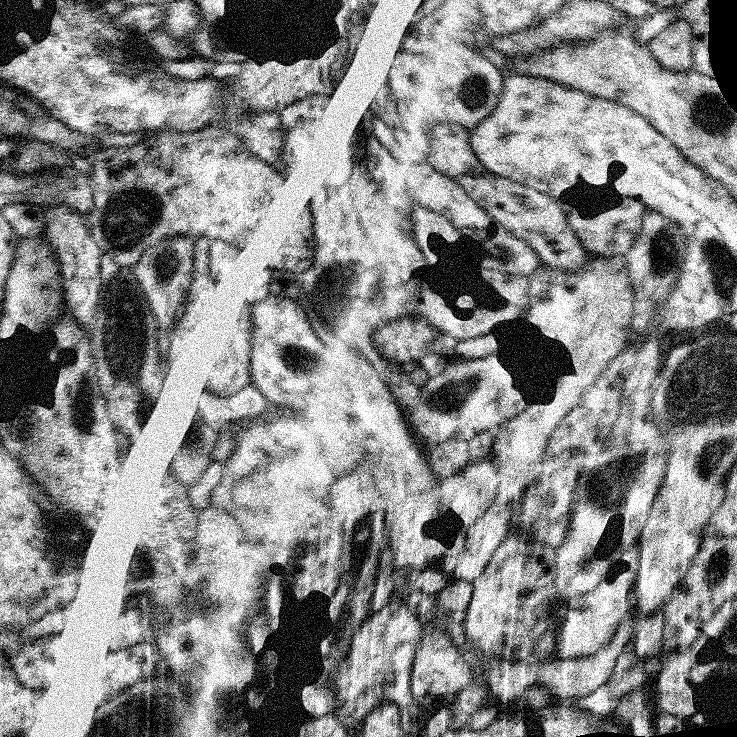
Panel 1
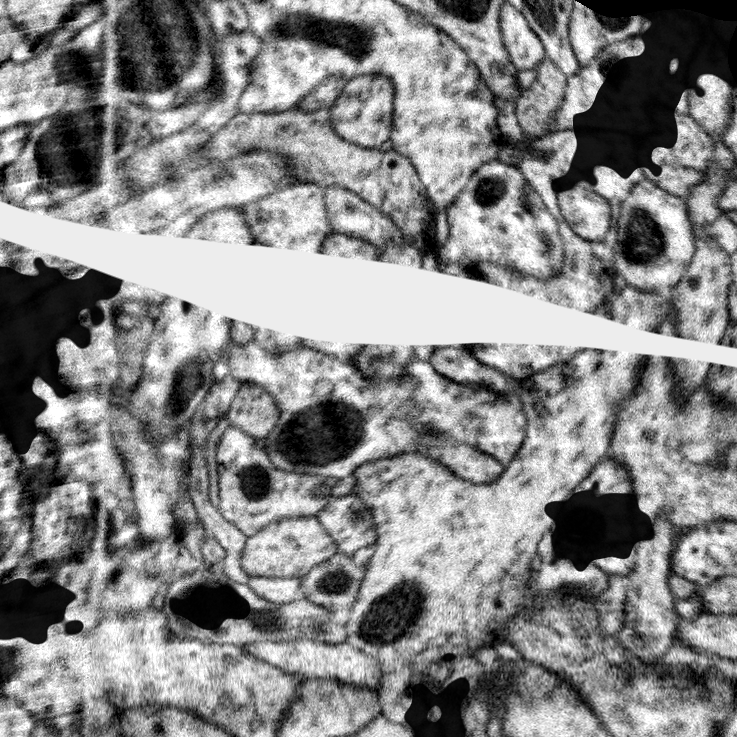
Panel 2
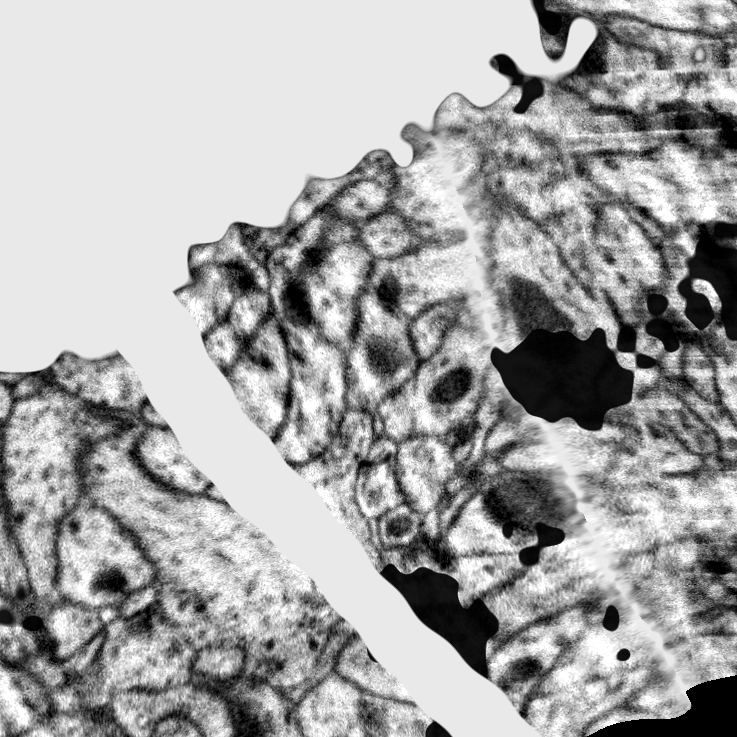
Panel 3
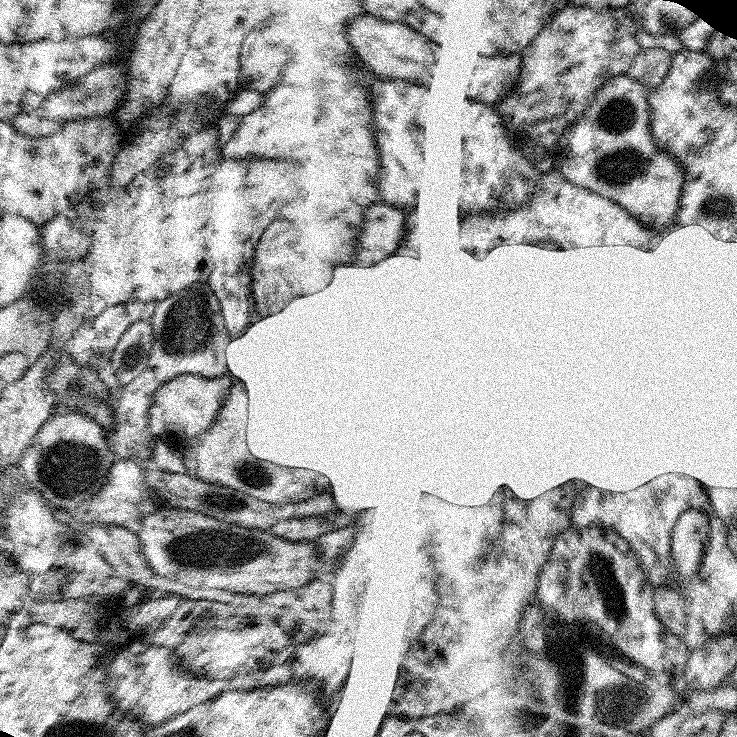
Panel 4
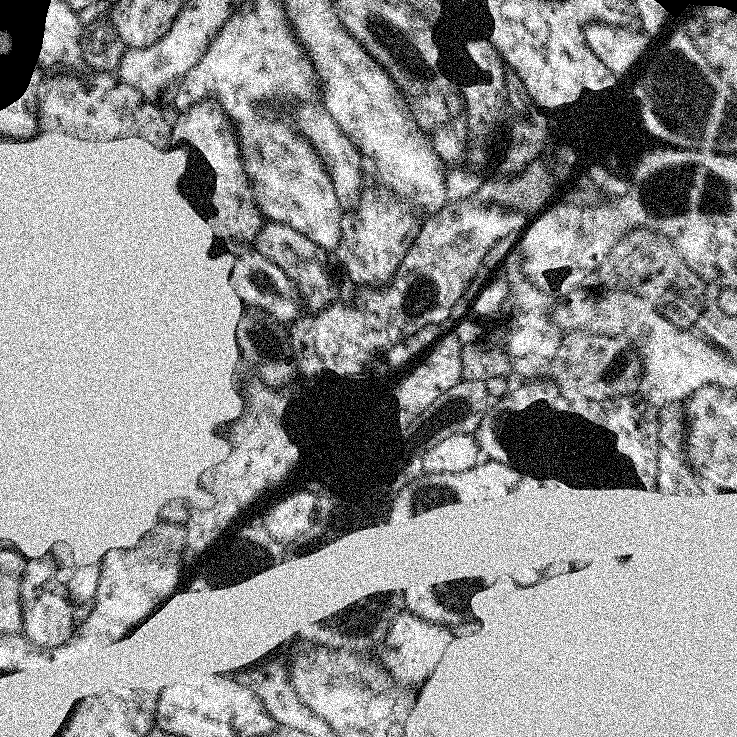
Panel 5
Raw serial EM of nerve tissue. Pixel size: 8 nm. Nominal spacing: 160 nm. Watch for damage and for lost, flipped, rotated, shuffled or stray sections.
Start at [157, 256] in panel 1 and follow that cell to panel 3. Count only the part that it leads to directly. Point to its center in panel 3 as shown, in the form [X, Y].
[401, 525]

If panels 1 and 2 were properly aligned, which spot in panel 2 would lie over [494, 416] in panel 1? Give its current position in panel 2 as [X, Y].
[171, 305]

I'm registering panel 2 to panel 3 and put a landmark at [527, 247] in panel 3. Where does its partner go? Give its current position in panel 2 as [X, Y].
[168, 359]

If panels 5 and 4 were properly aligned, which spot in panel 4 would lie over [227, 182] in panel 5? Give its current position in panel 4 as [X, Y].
[479, 218]

